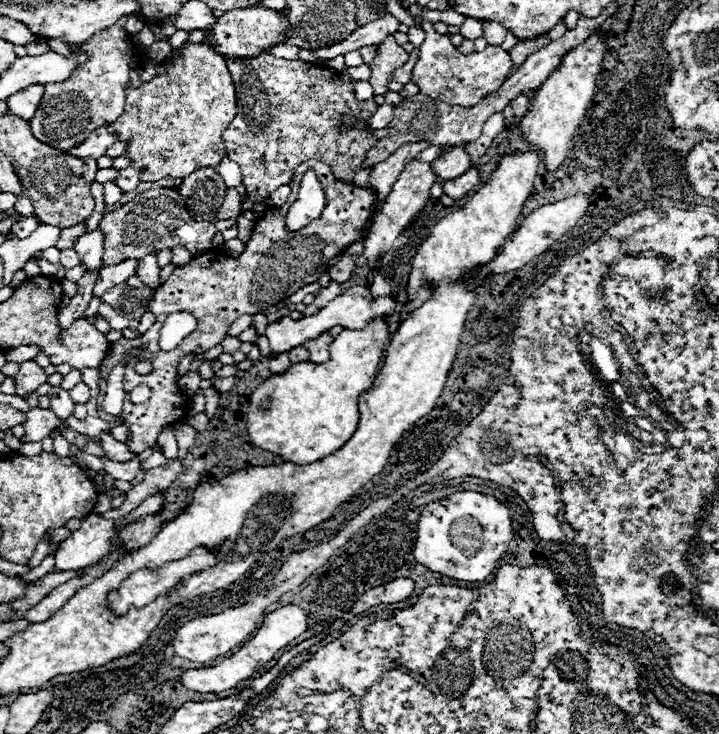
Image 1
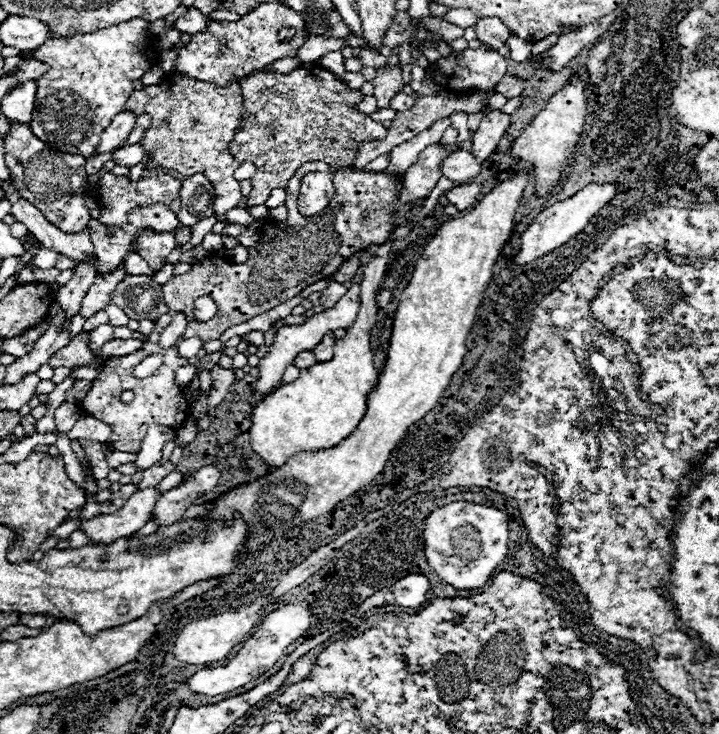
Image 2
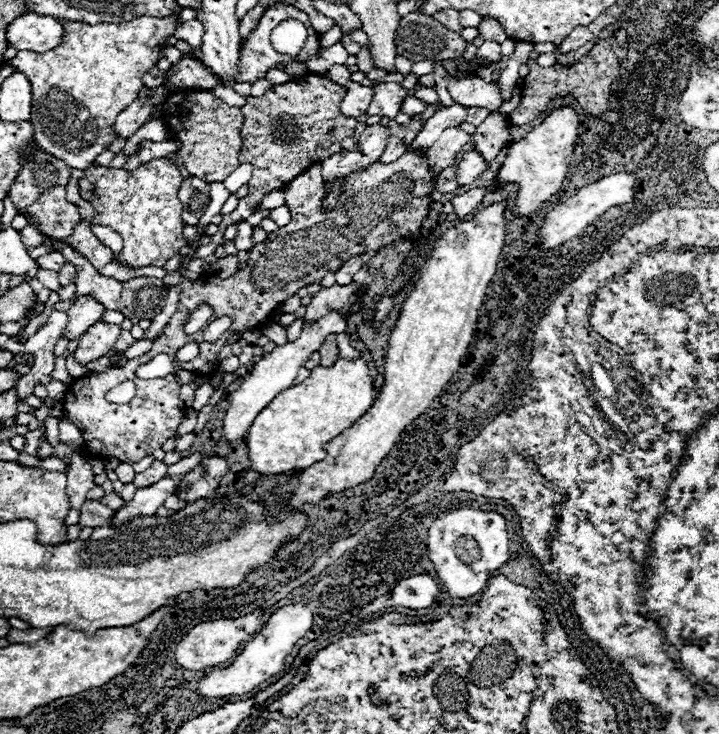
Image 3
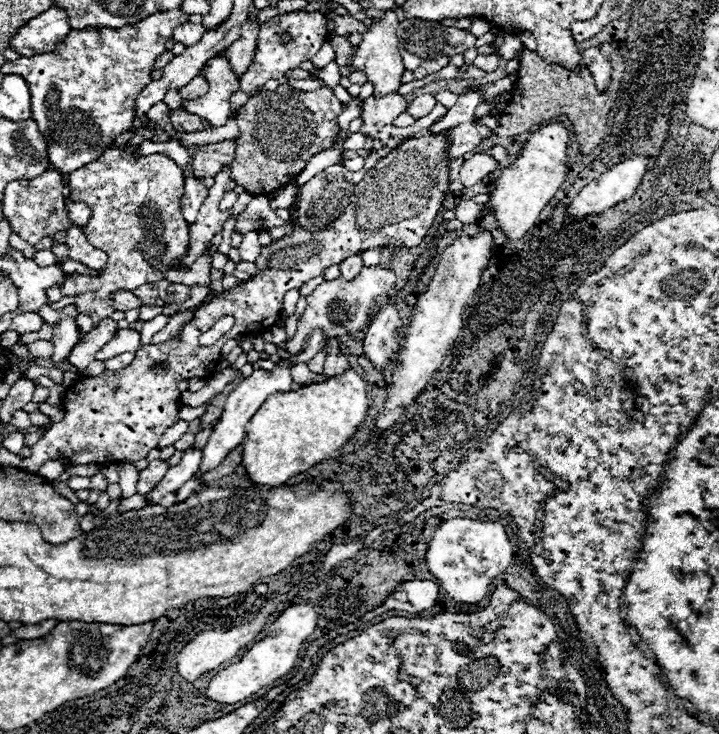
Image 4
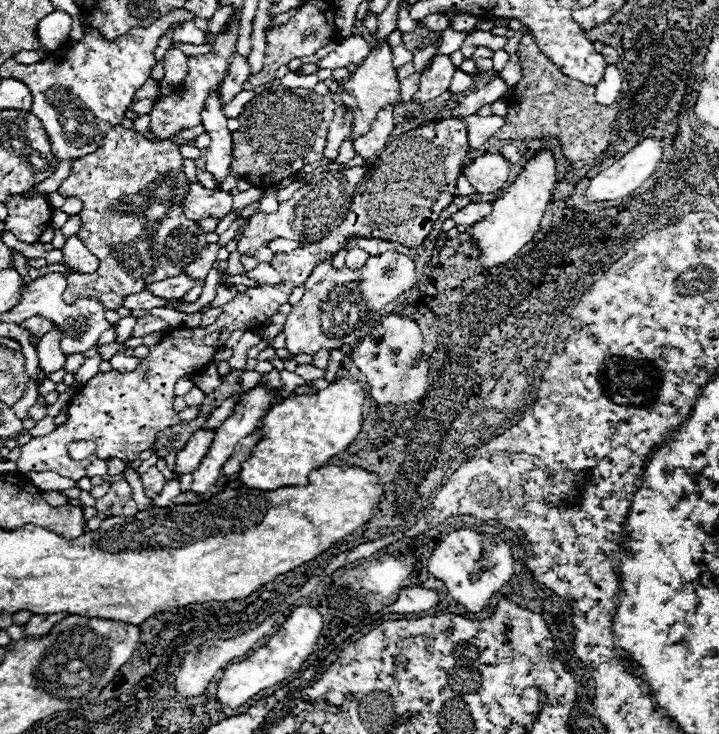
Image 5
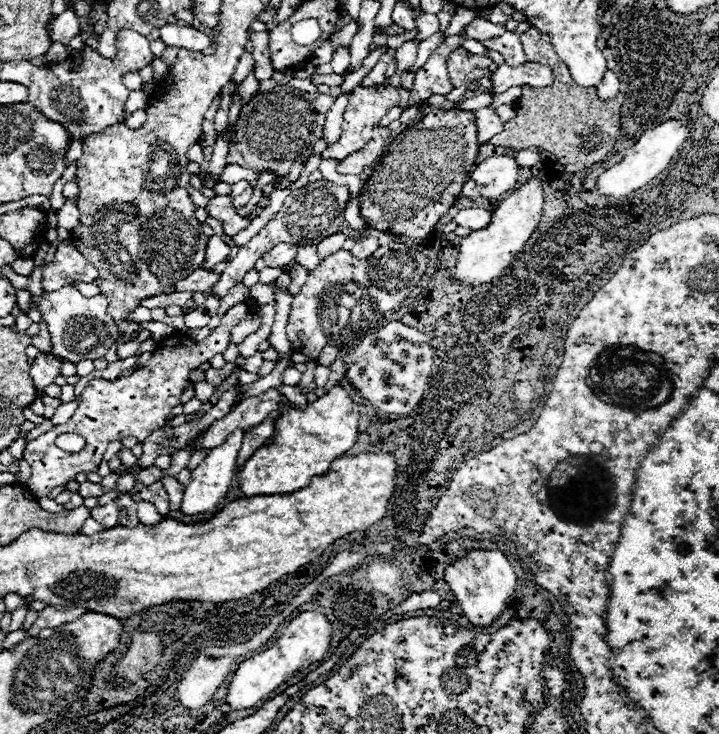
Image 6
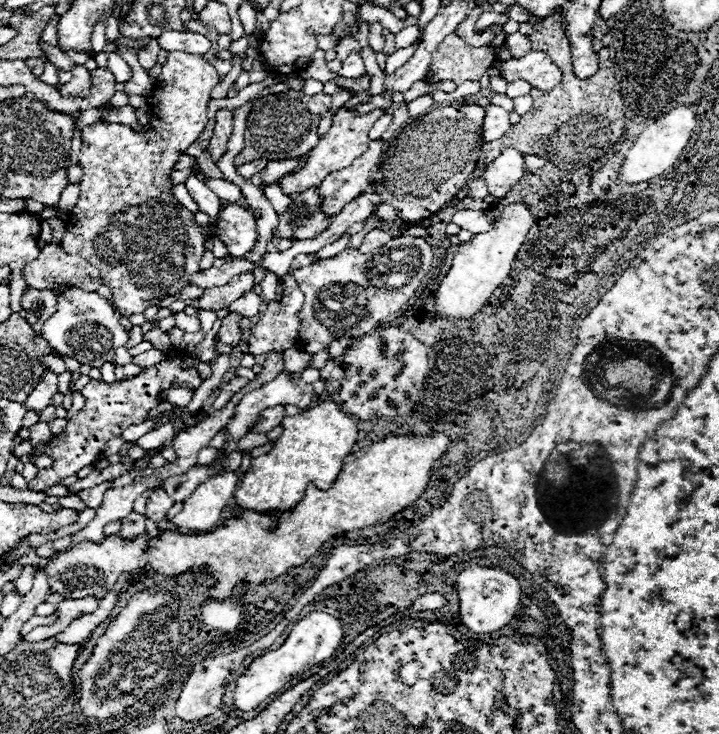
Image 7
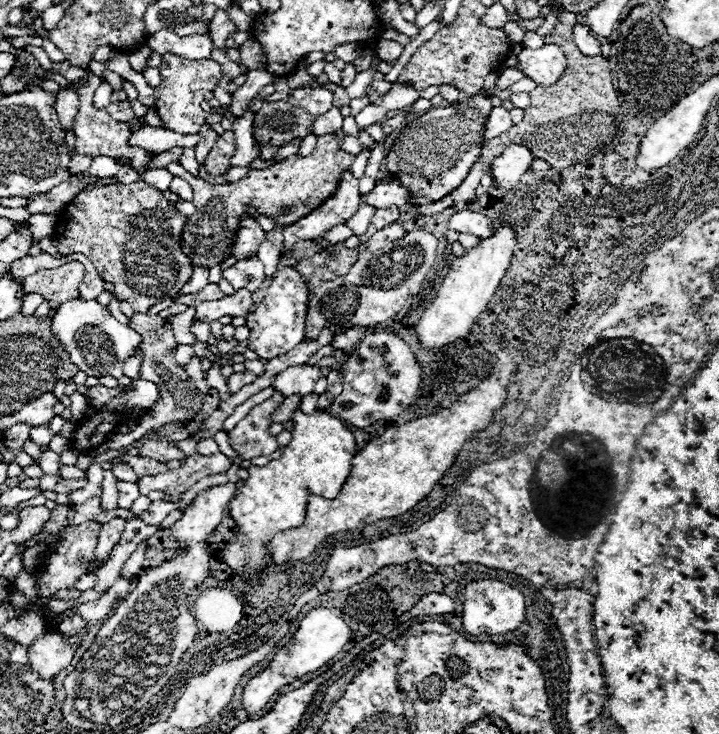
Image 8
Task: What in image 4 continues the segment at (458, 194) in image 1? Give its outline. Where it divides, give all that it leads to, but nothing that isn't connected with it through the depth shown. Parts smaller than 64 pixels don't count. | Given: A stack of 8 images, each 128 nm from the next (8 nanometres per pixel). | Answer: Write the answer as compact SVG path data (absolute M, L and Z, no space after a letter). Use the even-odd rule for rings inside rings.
M476 194L476 196L468 198L468 200L462 200L454 208L456 218L460 222L464 222L464 224L472 224L472 222L476 222L480 218L480 208L484 204L488 204L488 194Z

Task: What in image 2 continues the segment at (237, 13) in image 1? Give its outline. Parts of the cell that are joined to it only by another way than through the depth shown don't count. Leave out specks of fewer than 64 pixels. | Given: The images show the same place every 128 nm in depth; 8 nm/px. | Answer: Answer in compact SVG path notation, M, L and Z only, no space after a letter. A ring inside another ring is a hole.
M280 2L260 4L236 22L210 22L206 26L206 34L192 36L192 40L180 50L174 72L186 74L196 80L214 82L218 86L226 86L228 80L238 80L250 74L252 70L264 68L280 58L294 56L296 50L304 44L304 36L304 18L298 12L286 8ZM282 28L294 28L296 36L288 42L280 42L278 32Z

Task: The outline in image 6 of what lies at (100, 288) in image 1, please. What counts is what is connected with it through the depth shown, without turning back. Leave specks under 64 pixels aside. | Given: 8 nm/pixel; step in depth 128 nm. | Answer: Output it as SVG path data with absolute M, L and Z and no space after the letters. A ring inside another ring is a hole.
M52 350L48 354L40 352L40 356L34 358L32 366L30 366L30 376L34 380L34 386L42 392L60 374L60 368L62 368L62 362L58 358L54 358Z

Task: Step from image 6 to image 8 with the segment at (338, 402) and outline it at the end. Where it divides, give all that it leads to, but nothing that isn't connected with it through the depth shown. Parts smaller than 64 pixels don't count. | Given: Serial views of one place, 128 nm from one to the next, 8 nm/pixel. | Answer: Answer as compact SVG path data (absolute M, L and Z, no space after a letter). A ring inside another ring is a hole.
M296 410L292 422L292 440L282 448L282 458L272 460L266 466L250 466L248 480L242 482L238 494L230 502L230 516L238 524L238 534L226 542L220 556L246 580L256 578L264 568L268 556L266 546L274 534L302 525L308 490L324 498L338 496L338 490L350 474L350 460L358 452L352 430L330 412L314 410L312 414L304 414L302 410Z

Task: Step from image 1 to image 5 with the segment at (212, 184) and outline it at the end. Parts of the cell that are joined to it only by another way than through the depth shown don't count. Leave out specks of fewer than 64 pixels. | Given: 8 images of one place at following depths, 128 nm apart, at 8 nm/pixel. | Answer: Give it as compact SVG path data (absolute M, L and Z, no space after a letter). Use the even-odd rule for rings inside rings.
M190 182L190 190L182 206L186 206L186 216L194 222L206 216L222 218L232 210L232 196L228 192L208 190L198 182Z

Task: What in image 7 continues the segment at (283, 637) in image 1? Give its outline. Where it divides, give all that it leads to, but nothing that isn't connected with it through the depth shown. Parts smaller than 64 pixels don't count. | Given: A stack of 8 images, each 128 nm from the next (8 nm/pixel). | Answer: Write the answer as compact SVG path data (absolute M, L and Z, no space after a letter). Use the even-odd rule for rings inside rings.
M310 612L306 618L296 622L284 640L284 644L272 652L266 652L264 656L258 656L252 660L252 664L246 668L246 672L236 680L234 686L234 706L238 710L256 710L264 700L268 700L272 694L276 694L286 682L290 682L298 672L306 672L312 666L328 660L334 656L336 648L342 642L342 628L338 620L326 612Z

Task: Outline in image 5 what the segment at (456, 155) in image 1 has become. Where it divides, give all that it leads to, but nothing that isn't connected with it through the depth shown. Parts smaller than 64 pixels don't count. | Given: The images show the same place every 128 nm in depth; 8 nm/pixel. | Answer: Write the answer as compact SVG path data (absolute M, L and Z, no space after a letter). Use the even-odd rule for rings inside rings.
M482 154L474 158L472 164L464 166L462 174L478 194L490 194L506 186L510 164L500 154Z

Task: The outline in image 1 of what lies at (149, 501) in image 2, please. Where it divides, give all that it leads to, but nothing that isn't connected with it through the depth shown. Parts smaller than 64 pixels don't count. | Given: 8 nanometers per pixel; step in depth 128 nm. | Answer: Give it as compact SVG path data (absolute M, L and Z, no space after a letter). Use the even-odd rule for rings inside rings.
M90 514L82 520L82 528L72 532L56 550L56 570L76 570L98 562L114 546L110 540L116 536L114 520L104 520L98 514Z

